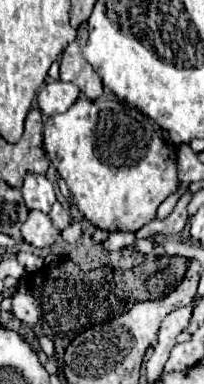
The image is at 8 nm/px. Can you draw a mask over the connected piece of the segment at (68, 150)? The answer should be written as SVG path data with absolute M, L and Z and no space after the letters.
M80 95L76 99L76 103L62 115L52 115L46 119L44 123L44 151L48 155L48 159L52 161L52 165L58 169L58 173L64 177L68 189L70 189L70 195L76 203L76 207L80 209L80 213L92 223L96 225L98 229L104 229L108 233L114 233L114 231L138 231L142 225L150 223L156 219L156 209L158 205L168 197L172 195L174 191L178 191L178 171L176 171L176 147L174 145L168 145L168 141L164 141L152 127L150 119L146 115L142 115L136 107L128 105L128 103L120 103L120 101L108 101L108 99L96 99L96 101L90 101L88 97Z

